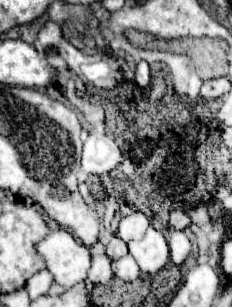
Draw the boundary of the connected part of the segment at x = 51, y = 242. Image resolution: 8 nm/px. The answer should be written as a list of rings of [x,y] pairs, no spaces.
[[[51,231],[37,245],[37,251],[47,261],[47,269],[51,271],[55,283],[63,285],[65,289],[75,287],[87,279],[87,271],[91,267],[91,253],[69,231]]]

